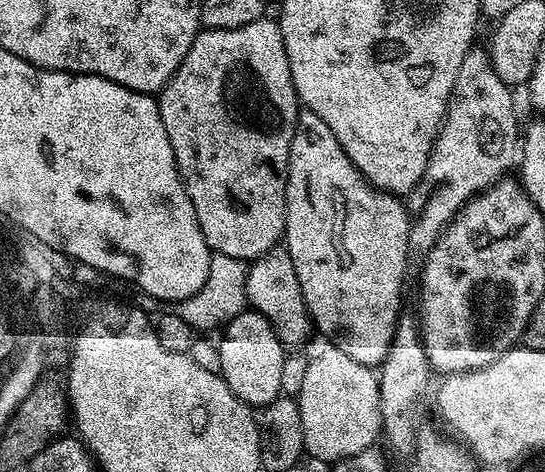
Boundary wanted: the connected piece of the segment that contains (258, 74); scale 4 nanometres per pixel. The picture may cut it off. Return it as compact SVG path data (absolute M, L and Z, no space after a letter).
M263 16L240 28L199 29L192 48L188 48L188 56L184 56L180 68L176 68L174 75L167 80L156 101L160 108L160 120L164 120L164 132L168 132L168 140L172 144L178 174L186 186L188 196L194 205L196 220L200 224L200 232L204 232L204 240L209 244L211 251L243 260L263 258L269 250L275 249L283 241L286 233L286 177L290 167L292 136L296 132L300 113L298 93L292 84L292 68L288 68L288 52L284 52L284 36L277 21L273 17Z

